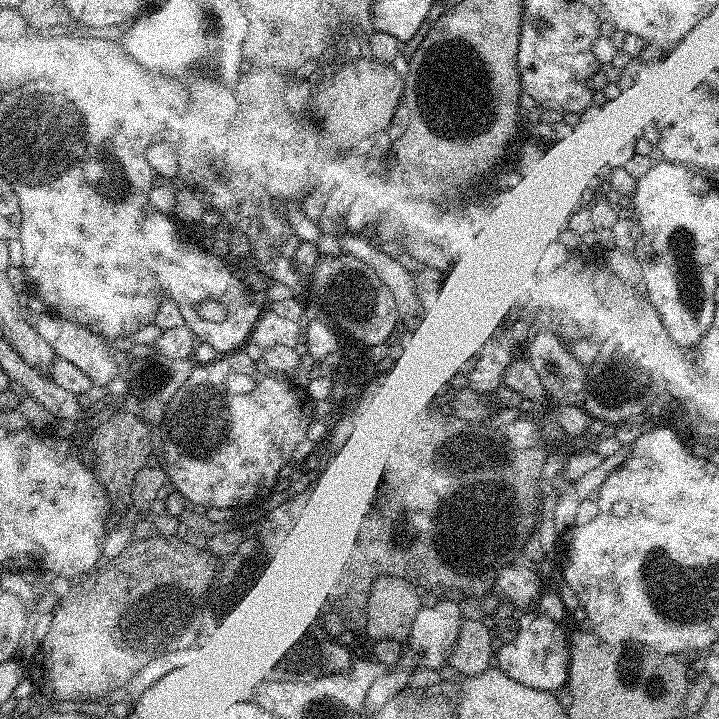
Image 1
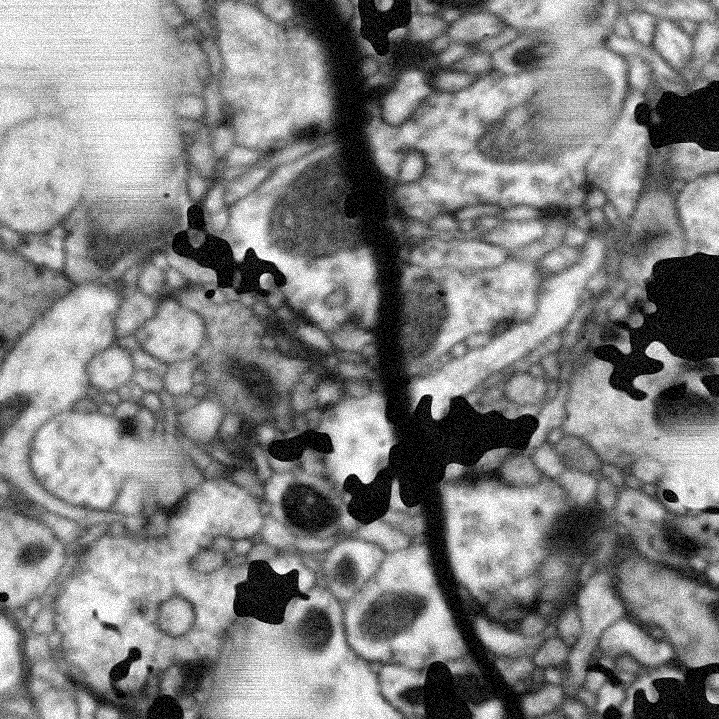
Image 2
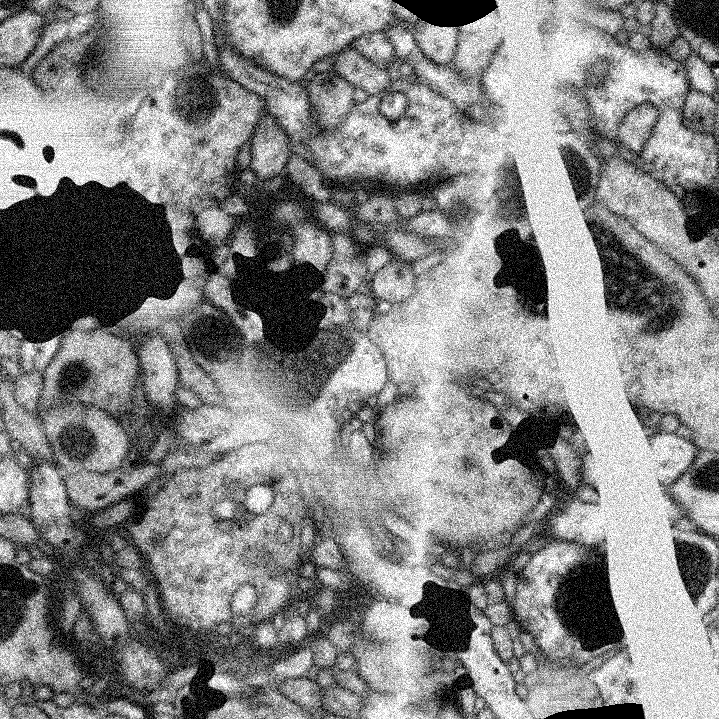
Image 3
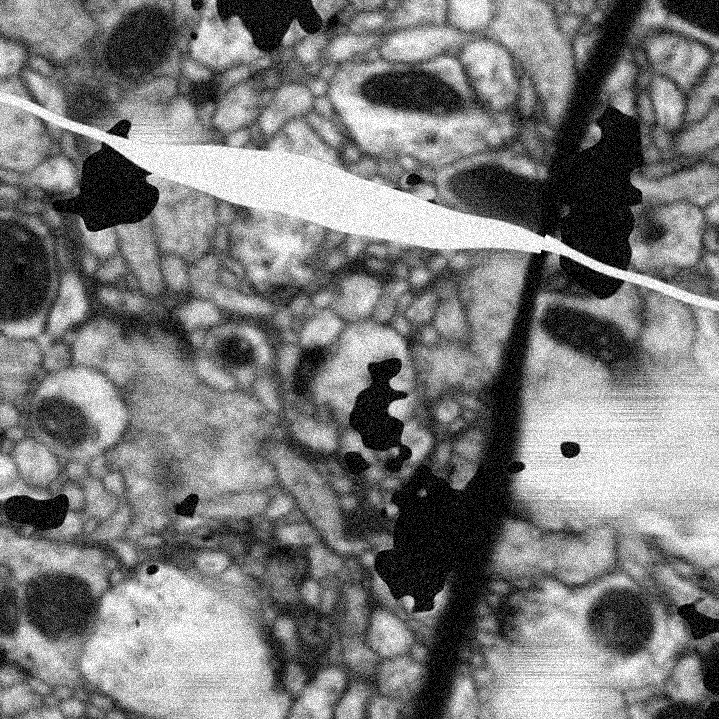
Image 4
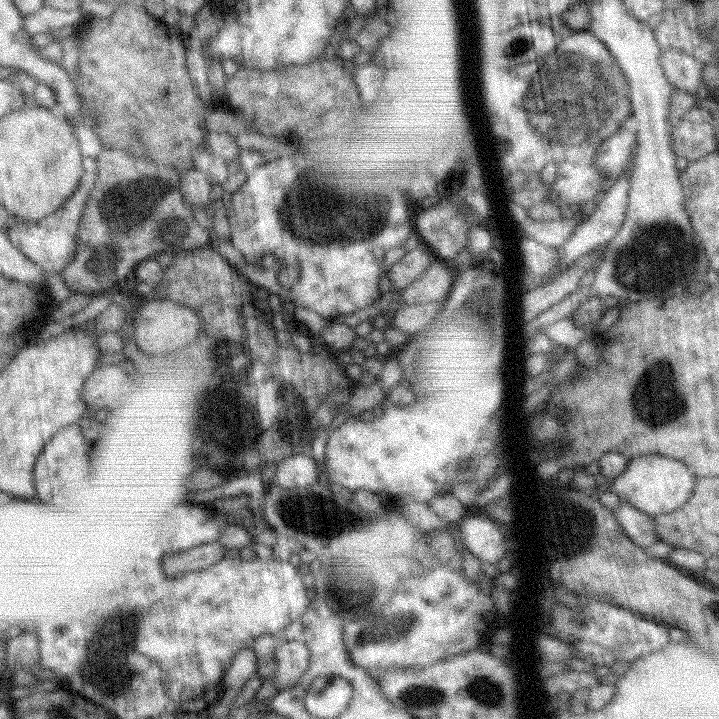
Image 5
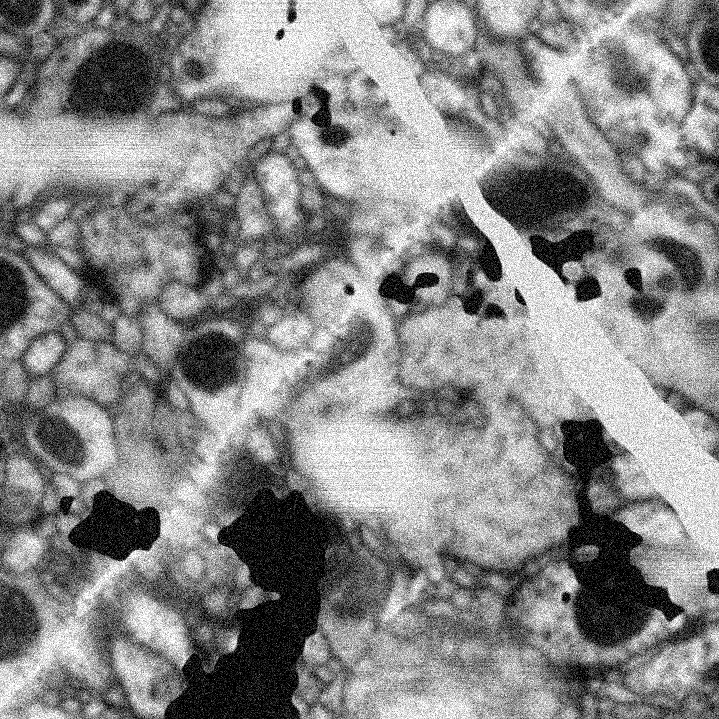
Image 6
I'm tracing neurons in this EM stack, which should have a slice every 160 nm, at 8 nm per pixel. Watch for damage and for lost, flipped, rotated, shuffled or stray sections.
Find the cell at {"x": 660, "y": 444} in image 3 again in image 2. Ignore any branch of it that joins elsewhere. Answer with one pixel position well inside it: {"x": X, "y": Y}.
{"x": 691, "y": 484}

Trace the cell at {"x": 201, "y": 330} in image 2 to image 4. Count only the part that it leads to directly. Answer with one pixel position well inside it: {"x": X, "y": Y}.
{"x": 100, "y": 343}

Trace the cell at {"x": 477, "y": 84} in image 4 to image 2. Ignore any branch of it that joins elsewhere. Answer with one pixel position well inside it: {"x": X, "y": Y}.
{"x": 520, "y": 140}

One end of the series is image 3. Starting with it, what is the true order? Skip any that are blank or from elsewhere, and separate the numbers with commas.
3, 6, 4, 1, 5, 2

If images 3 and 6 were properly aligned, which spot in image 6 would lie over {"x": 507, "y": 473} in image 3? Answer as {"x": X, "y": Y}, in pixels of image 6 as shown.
{"x": 522, "y": 474}

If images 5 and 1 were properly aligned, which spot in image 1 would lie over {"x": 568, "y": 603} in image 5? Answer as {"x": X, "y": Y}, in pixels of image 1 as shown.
{"x": 530, "y": 62}

